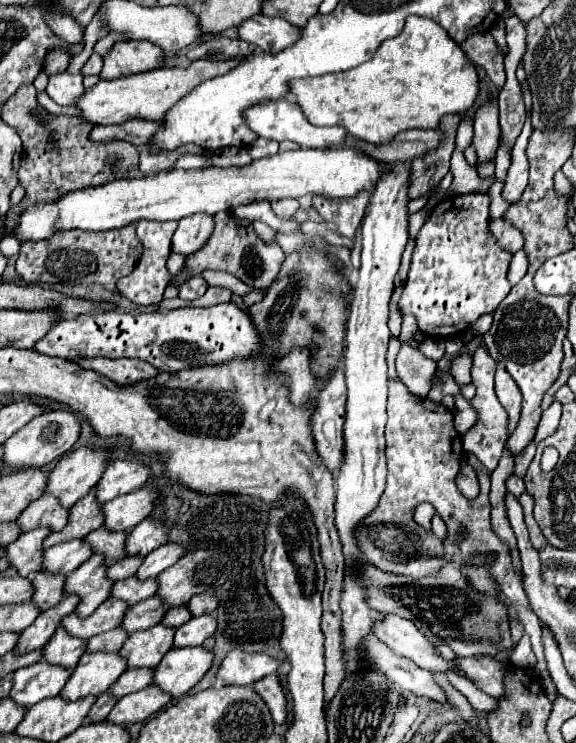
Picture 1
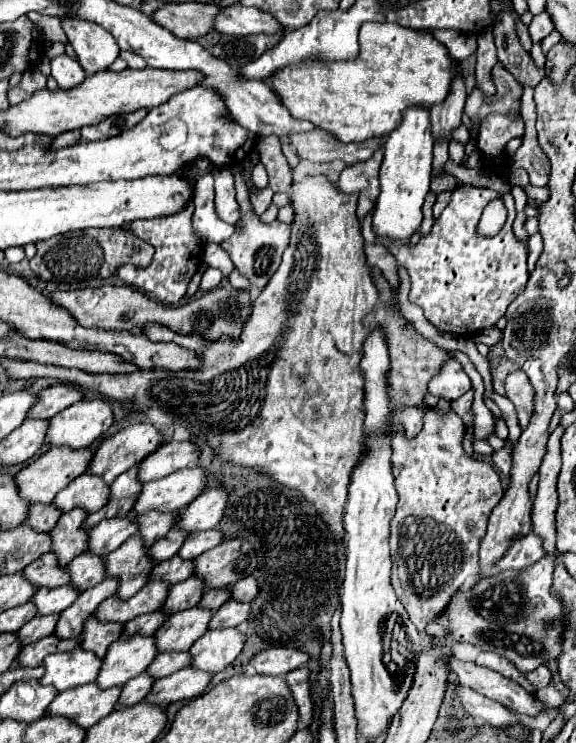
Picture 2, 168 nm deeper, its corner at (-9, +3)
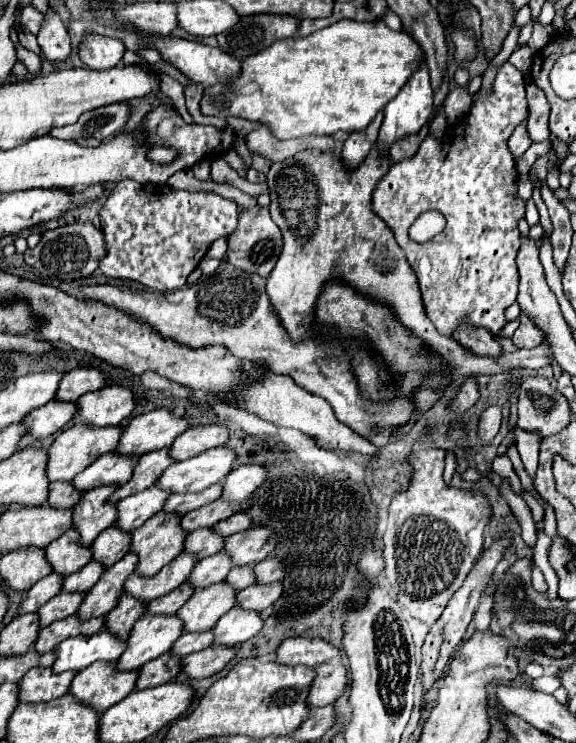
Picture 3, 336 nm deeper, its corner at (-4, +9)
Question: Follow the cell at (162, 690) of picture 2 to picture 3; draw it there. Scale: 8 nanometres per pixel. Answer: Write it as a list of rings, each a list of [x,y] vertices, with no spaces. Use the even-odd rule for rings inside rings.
[[[210,645],[208,649],[202,649],[194,655],[186,655],[186,659],[182,659],[180,663],[180,673],[194,681],[200,681],[218,673],[232,657],[234,657],[234,647]]]

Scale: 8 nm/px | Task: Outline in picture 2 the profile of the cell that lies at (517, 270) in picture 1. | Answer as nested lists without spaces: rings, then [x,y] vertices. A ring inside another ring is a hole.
[[[535,233],[535,235],[529,237],[529,269],[533,269],[541,251],[543,251],[543,241],[541,241],[541,235]]]

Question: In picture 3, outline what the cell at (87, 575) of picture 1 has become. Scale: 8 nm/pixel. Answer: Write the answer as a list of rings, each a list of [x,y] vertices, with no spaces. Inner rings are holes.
[[[156,513],[130,535],[130,553],[138,555],[136,575],[152,577],[182,553],[186,533],[178,529],[180,515]]]

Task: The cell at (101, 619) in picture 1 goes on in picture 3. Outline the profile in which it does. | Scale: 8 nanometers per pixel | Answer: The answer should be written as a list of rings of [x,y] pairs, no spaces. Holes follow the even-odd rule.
[[[182,553],[172,563],[162,567],[162,571],[154,577],[130,575],[124,583],[124,593],[136,597],[142,603],[158,599],[158,597],[168,595],[170,591],[178,589],[186,581],[186,575],[190,575],[194,565],[196,565],[196,559],[192,555]]]

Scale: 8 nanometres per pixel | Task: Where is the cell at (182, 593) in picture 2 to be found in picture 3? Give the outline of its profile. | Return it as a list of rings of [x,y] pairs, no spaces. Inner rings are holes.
[[[216,553],[212,557],[206,557],[206,559],[198,561],[196,567],[192,569],[192,573],[188,575],[186,583],[194,591],[198,591],[198,589],[204,589],[204,587],[210,587],[214,583],[224,581],[224,577],[228,575],[230,569],[232,569],[230,557],[224,555],[224,553]]]

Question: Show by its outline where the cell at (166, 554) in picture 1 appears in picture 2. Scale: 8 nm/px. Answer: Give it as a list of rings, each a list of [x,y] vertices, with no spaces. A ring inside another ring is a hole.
[[[209,529],[209,531],[195,531],[187,537],[187,541],[183,543],[179,555],[183,559],[195,559],[201,553],[205,553],[207,549],[213,549],[215,545],[219,545],[225,539],[225,533],[219,529]]]

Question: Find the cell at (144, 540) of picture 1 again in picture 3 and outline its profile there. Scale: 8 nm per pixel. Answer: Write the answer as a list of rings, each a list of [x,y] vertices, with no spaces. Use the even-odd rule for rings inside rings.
[[[260,465],[234,467],[222,481],[222,499],[230,503],[242,503],[258,489],[258,483],[266,477],[266,469]]]

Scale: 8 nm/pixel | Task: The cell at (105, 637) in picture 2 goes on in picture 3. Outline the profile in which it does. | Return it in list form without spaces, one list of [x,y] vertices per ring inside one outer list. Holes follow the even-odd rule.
[[[120,595],[118,605],[106,613],[104,623],[106,623],[106,631],[114,637],[118,637],[120,641],[126,641],[126,635],[130,633],[130,627],[140,619],[140,615],[144,613],[144,603],[138,603],[134,597],[130,595]]]

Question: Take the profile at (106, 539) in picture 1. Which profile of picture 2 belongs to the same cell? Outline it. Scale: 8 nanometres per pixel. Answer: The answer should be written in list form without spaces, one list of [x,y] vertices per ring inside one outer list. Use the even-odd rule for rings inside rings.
[[[171,511],[171,513],[143,513],[137,517],[139,523],[139,533],[145,541],[145,545],[153,545],[161,537],[169,533],[169,529],[175,525],[175,517],[179,517],[181,511]]]

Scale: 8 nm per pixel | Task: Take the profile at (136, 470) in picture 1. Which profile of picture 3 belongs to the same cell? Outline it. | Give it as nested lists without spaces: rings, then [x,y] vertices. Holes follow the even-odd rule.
[[[206,425],[206,427],[190,427],[184,433],[174,439],[170,445],[168,455],[174,461],[184,461],[190,459],[206,449],[214,449],[224,445],[228,439],[228,429],[222,425]]]

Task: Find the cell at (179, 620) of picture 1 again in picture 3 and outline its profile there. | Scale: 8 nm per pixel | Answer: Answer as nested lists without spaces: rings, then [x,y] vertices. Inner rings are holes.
[[[232,567],[232,571],[228,573],[228,577],[224,579],[226,585],[234,587],[234,589],[244,589],[248,585],[254,583],[254,575],[252,575],[252,567]]]

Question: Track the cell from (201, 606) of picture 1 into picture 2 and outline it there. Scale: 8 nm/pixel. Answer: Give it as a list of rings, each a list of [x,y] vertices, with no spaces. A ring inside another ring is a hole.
[[[253,575],[237,581],[231,589],[233,589],[233,599],[235,601],[253,601],[259,595],[259,583]]]

